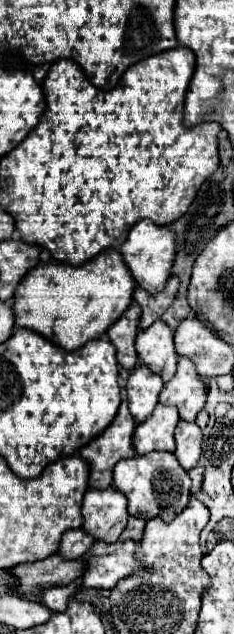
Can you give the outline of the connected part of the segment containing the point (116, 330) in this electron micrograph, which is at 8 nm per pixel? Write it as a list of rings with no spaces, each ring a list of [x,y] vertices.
[[[131,304],[127,312],[107,330],[109,340],[117,348],[117,360],[123,368],[133,370],[139,362],[139,356],[135,352],[135,336],[139,332],[139,318],[141,318],[141,308],[139,304]]]

